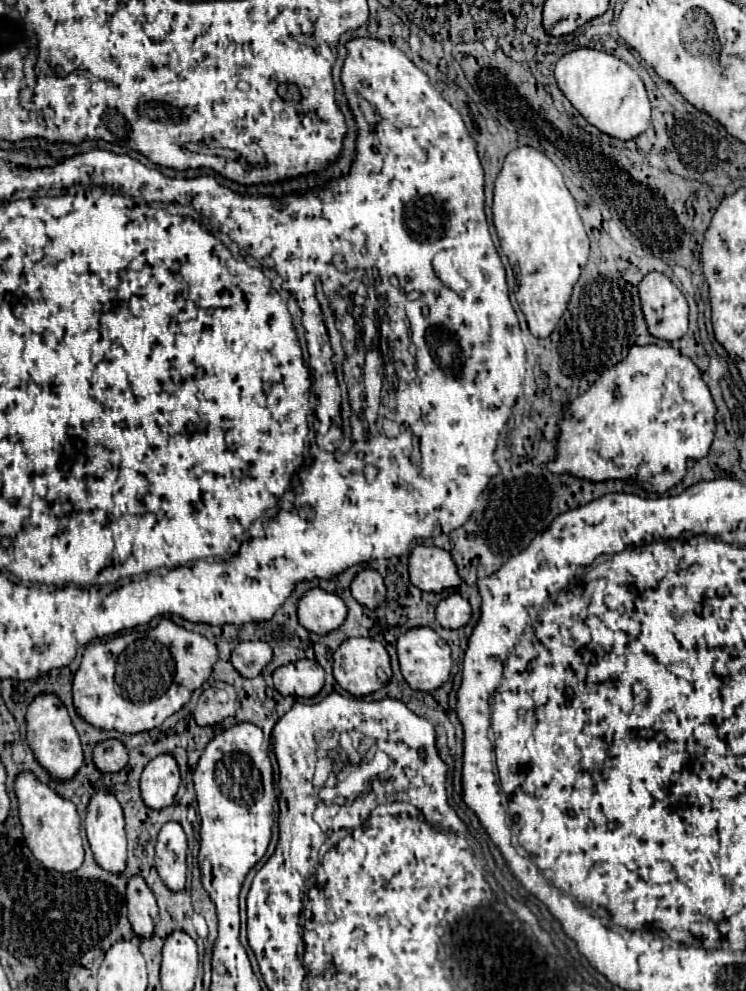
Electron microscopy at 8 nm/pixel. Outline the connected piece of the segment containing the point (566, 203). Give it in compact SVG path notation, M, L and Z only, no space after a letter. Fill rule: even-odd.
M518 147L504 159L504 167L496 179L494 187L494 225L500 237L500 247L506 253L512 269L518 277L516 301L528 321L534 337L548 337L558 325L562 313L566 311L572 287L576 285L586 259L588 259L588 235L584 231L582 219L576 211L574 197L564 185L558 167L534 147Z

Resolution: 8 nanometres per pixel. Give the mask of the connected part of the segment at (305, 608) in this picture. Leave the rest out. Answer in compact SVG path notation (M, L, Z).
M318 587L310 589L298 603L300 625L318 635L338 629L344 623L346 613L346 605L338 595L326 593Z

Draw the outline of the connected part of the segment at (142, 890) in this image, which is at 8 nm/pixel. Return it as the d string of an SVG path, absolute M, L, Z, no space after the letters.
M138 875L128 879L128 921L140 939L150 939L158 921L158 905L154 893L148 889L146 881Z

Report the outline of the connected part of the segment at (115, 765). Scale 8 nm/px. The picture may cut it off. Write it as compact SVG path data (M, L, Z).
M118 739L102 741L94 747L94 765L102 773L122 771L128 763L128 751Z

